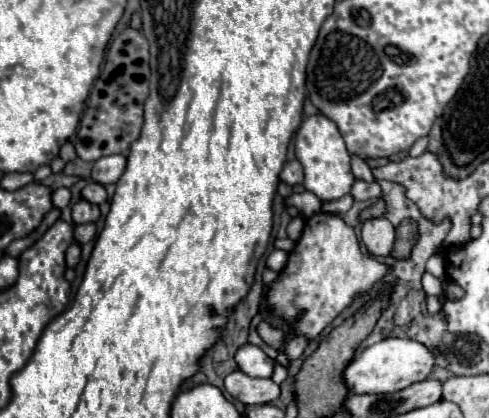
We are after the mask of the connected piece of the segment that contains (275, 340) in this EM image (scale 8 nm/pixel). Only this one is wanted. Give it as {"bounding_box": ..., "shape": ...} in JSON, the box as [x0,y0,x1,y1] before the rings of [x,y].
{"bounding_box":[257,322,287,350],"shape":[[[261,322],[261,324],[257,326],[257,332],[259,332],[261,340],[263,340],[267,346],[271,346],[273,350],[281,350],[281,346],[283,346],[285,340],[287,340],[285,332],[283,332],[281,328],[275,328],[275,326],[269,324],[269,322]]]}

